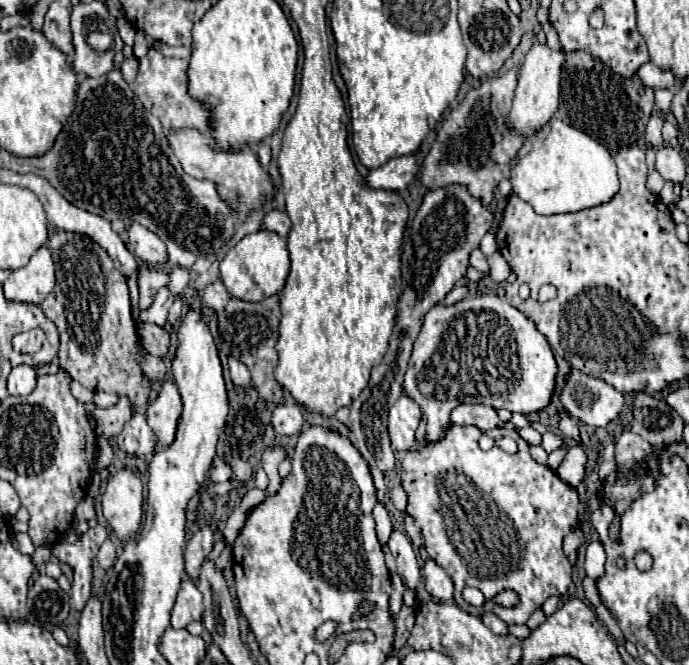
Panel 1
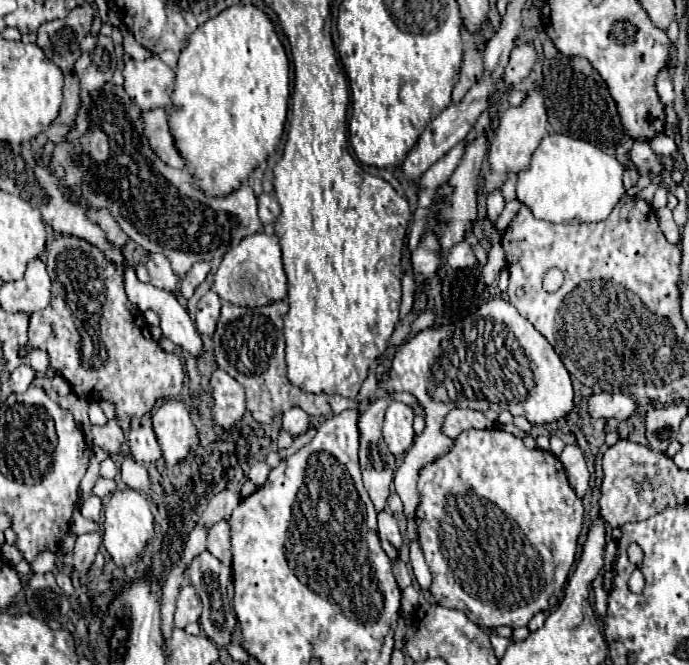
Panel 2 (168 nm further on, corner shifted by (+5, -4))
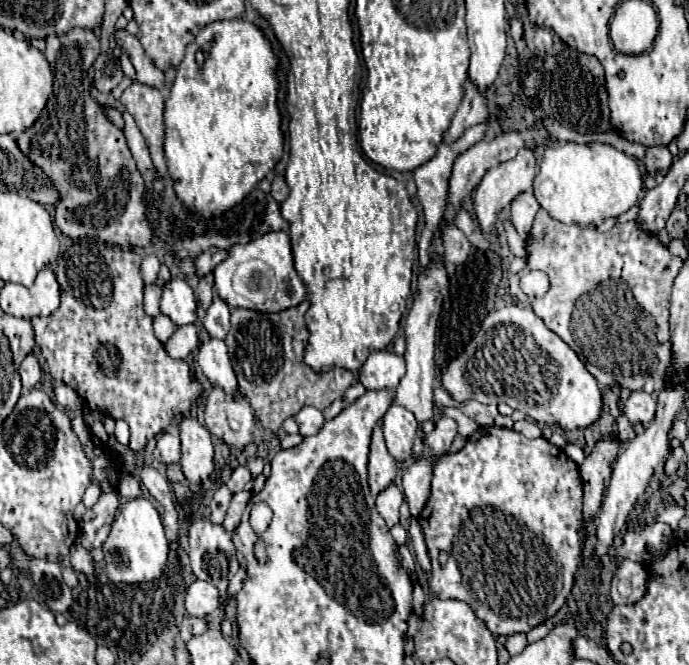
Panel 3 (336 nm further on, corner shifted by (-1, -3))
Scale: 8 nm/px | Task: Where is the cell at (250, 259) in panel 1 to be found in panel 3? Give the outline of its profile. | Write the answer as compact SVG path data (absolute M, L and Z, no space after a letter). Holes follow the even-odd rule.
M267 232L247 244L229 248L227 258L213 270L217 294L229 304L229 308L249 308L259 312L281 312L297 306L307 298L303 282L293 268L291 242L287 232Z

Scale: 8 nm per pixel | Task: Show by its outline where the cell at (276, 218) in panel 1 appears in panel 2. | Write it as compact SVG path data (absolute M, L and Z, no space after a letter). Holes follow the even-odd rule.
M261 193L259 195L259 217L267 229L271 229L271 223L279 217L279 213L281 213L281 207L279 207L277 199L273 195Z

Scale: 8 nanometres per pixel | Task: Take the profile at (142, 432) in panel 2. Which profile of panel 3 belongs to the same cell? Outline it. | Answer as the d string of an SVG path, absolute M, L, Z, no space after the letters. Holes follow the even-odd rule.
M161 432L157 436L153 458L163 464L179 462L179 436L173 432Z

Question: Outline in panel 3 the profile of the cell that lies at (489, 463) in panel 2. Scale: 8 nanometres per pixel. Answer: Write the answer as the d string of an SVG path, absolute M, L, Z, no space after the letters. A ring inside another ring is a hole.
M497 426L479 428L473 436L467 438L467 444L463 446L463 450L441 456L433 468L431 496L419 516L419 524L423 528L429 558L433 564L433 572L429 578L431 590L441 600L451 598L451 600L467 602L469 608L475 612L475 616L481 618L495 636L499 636L499 634L511 636L517 632L529 632L537 624L555 616L557 610L565 604L565 600L573 588L573 580L575 580L575 572L581 564L581 548L583 548L583 538L581 538L583 510L581 508L583 508L583 480L579 480L579 466L571 458L567 458L567 454L561 448L549 444L545 438L529 440L523 434L519 434L515 430L507 430L507 428L497 428Z

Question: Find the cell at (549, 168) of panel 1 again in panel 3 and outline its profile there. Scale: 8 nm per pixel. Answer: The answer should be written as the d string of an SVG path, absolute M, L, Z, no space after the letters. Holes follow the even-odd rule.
M553 140L543 152L535 176L535 198L547 214L563 224L601 226L605 218L619 216L639 202L643 180L635 158L611 144L575 144Z

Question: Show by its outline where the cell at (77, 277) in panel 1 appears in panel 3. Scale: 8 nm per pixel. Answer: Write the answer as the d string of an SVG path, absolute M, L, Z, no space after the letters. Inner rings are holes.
M79 242L79 244L73 244L69 250L65 250L59 260L57 260L57 268L55 268L55 276L57 276L57 282L61 286L61 306L49 316L43 320L43 316L37 316L31 320L33 328L35 328L35 338L37 338L37 344L41 348L41 354L45 356L47 360L47 366L49 366L49 372L51 376L57 380L57 382L63 382L67 386L71 386L79 396L81 400L91 408L91 410L99 410L99 412L105 412L109 414L111 418L115 420L125 420L131 428L131 444L129 448L131 450L143 450L147 440L151 440L153 436L157 436L159 432L163 432L173 418L181 416L181 414L187 414L189 412L189 406L191 402L201 394L203 386L197 382L197 380L191 380L191 370L187 366L185 360L175 360L171 358L163 344L157 340L157 336L153 334L153 318L145 314L143 310L143 280L141 280L141 272L139 272L139 264L141 264L141 256L135 254L133 250L127 250L127 248L107 248L107 246L101 246L95 244L95 242Z

